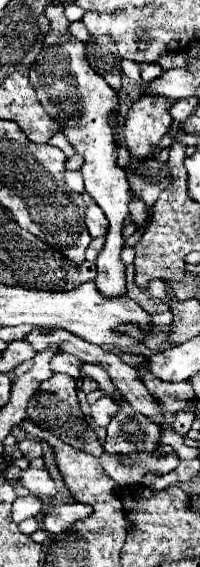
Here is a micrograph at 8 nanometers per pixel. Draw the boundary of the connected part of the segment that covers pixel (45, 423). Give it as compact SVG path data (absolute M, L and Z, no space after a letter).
M53 374L49 380L45 380L37 394L31 398L29 408L27 408L27 416L29 420L33 420L39 428L55 434L57 438L61 438L65 444L79 448L91 456L101 456L103 454L103 446L97 440L97 434L93 432L93 428L85 422L85 414L79 408L79 400L77 400L77 384L75 380L71 380L71 376L63 376L63 374Z

